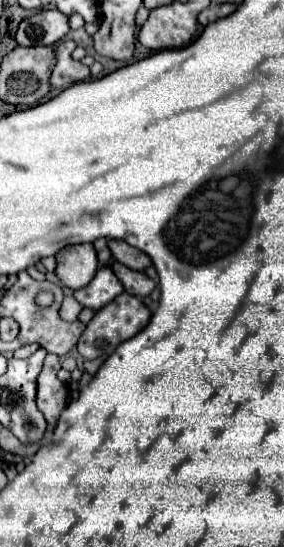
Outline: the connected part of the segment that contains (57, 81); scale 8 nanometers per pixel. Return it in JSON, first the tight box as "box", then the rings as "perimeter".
{"box":[51,40,89,88],"perimeter":[[[61,40],[57,44],[57,64],[51,74],[51,84],[55,88],[67,88],[81,80],[89,78],[89,68],[71,58],[71,52],[77,48],[75,40]]]}

